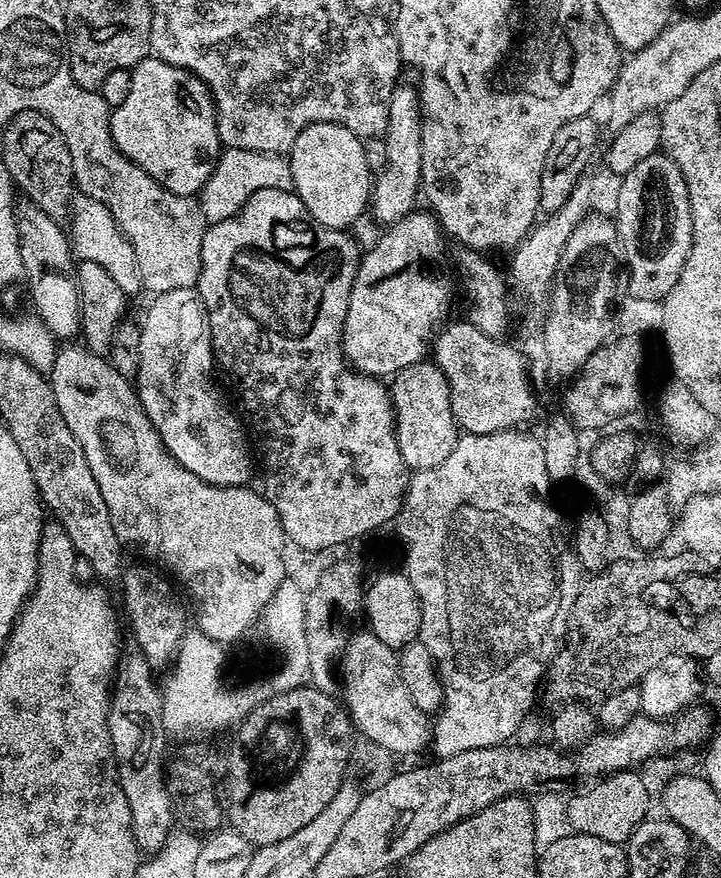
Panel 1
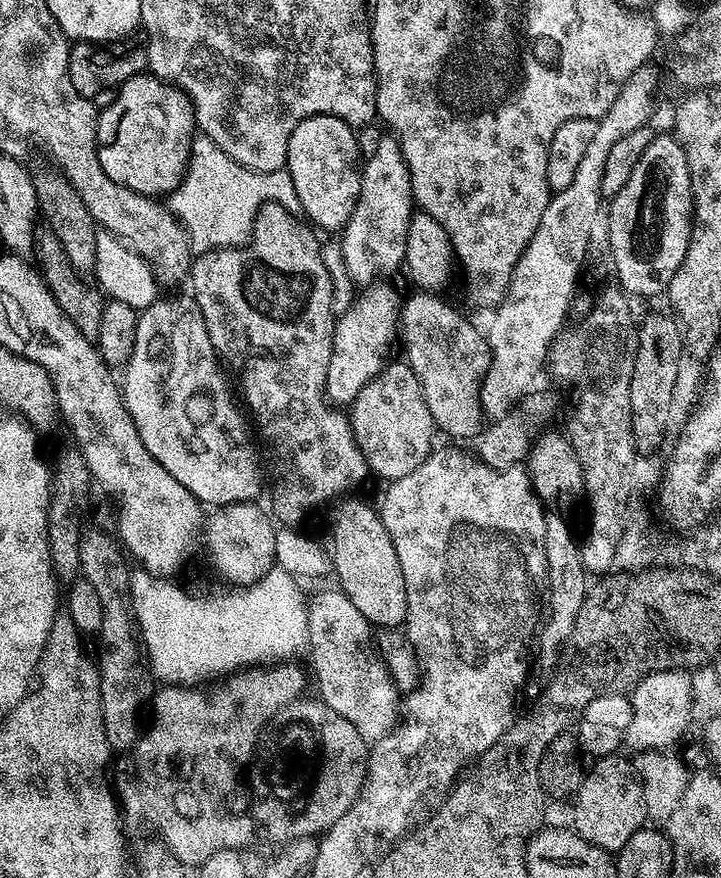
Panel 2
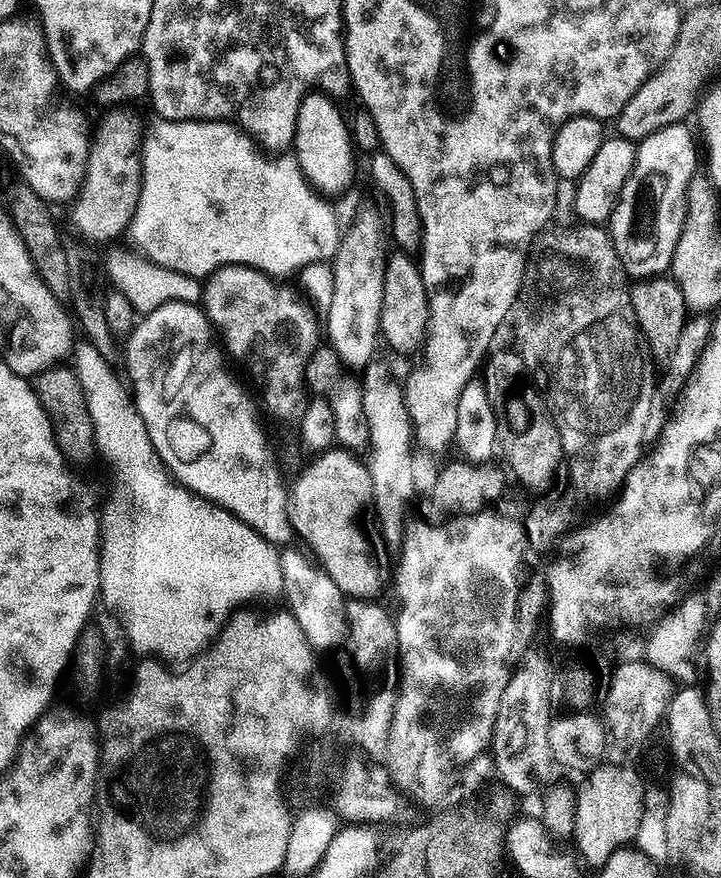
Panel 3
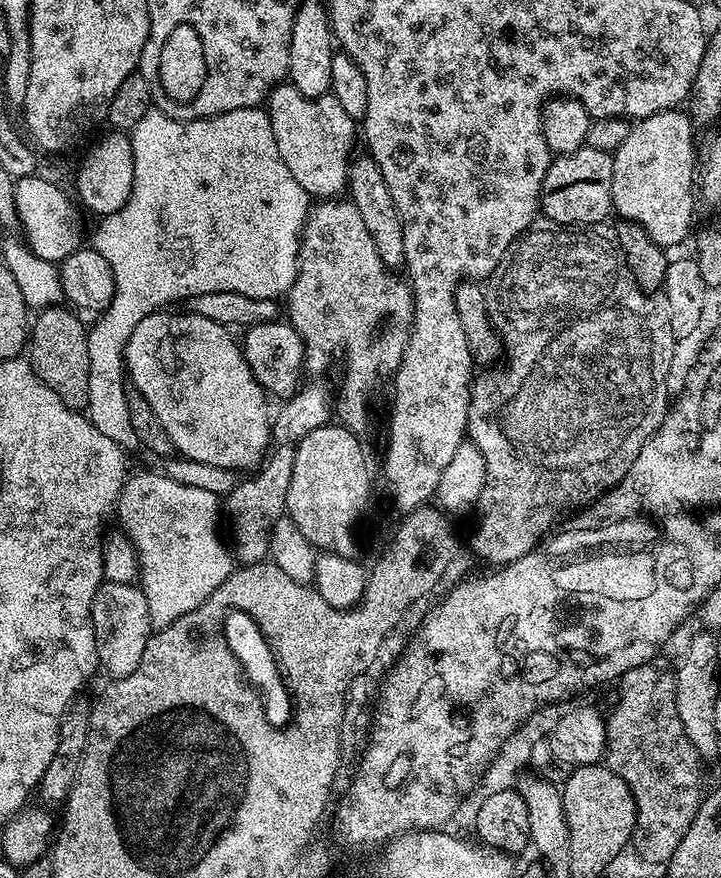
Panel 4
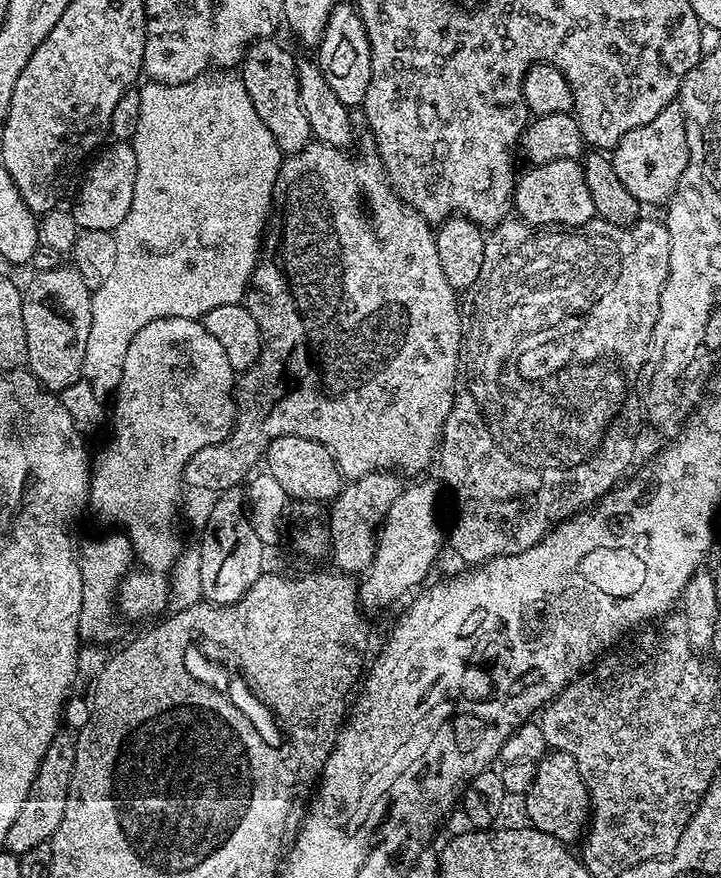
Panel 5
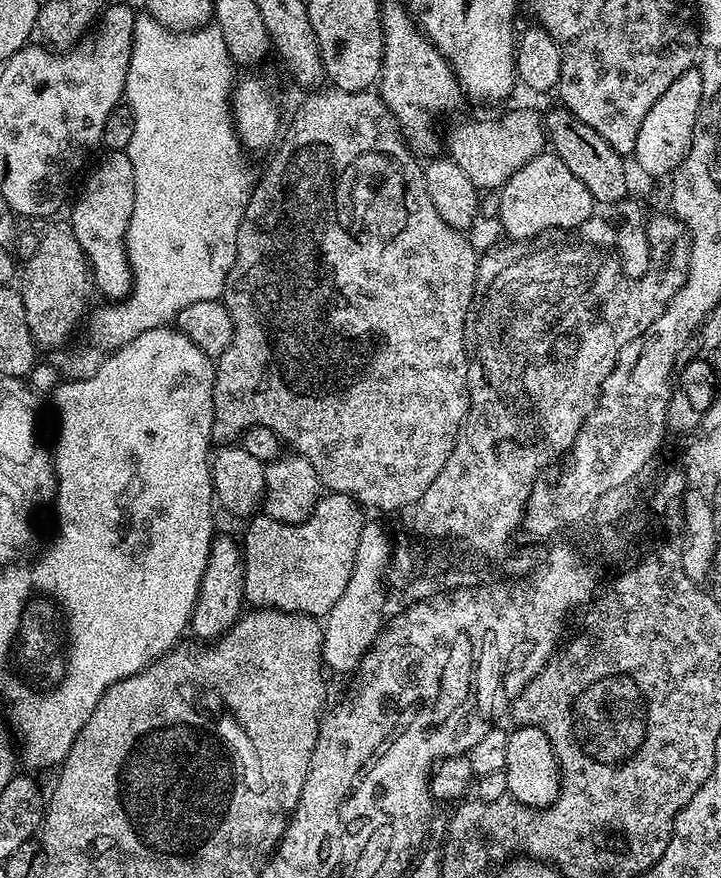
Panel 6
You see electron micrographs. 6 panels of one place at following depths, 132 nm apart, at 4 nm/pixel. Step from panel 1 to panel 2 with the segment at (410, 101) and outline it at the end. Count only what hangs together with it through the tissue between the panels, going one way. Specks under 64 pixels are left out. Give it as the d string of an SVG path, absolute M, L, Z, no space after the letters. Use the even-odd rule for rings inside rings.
M385 134L377 142L372 157L363 161L358 202L342 229L344 268L354 283L367 286L387 277L384 276L387 272L392 272L404 264L406 234L413 211L410 170L395 136Z

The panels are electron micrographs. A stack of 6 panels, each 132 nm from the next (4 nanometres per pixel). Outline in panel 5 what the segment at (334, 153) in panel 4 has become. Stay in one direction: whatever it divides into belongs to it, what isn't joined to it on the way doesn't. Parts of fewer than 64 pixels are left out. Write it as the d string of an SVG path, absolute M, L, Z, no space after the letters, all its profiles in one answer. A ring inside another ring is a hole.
M264 38L259 41L255 49L257 52L253 51L243 61L242 83L244 89L248 91L250 102L254 102L254 110L258 110L270 134L274 134L281 153L295 154L303 152L314 135L312 123L308 121L308 115L300 101L300 86L296 73L297 57L292 57L278 41L276 38Z

